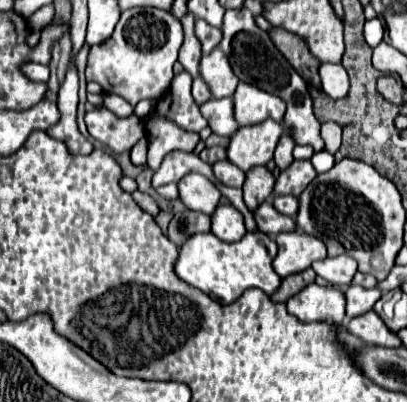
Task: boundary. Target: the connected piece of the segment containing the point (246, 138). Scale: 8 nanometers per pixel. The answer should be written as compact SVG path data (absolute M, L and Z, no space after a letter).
M264 120L254 126L240 126L240 130L230 136L226 156L244 172L252 166L266 166L274 156L274 148L282 132L282 124L274 120Z

